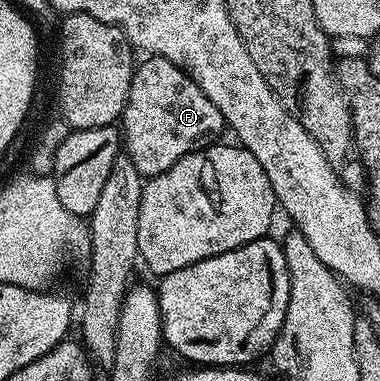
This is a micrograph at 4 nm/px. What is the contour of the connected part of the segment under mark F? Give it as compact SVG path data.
M146 56L143 59L143 62L141 59L134 67L128 100L120 119L120 134L124 139L124 152L132 164L136 164L136 172L140 172L143 179L149 180L160 176L160 172L168 172L168 168L172 168L172 164L176 164L176 160L184 155L211 145L212 140L217 139L214 137L221 130L227 129L227 124L220 108L216 108L216 104L204 96L202 89L191 80L186 71L166 58Z

